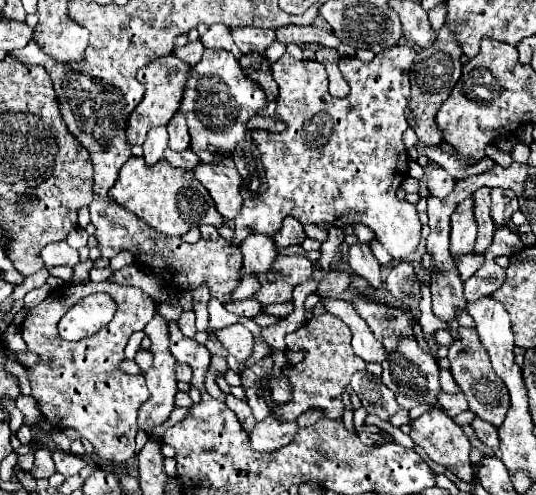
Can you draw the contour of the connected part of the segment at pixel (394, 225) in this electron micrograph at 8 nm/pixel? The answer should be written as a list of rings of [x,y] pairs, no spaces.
[[[393,45],[375,55],[373,61],[365,63],[357,57],[345,57],[339,61],[339,69],[351,87],[345,99],[329,95],[329,81],[325,67],[319,61],[297,61],[285,53],[279,61],[271,63],[273,79],[279,85],[277,113],[275,119],[283,121],[287,129],[283,133],[253,131],[253,139],[261,151],[261,161],[267,175],[267,191],[245,199],[239,217],[235,219],[234,238],[231,243],[240,245],[249,233],[275,235],[285,217],[295,217],[301,223],[329,223],[345,227],[363,223],[373,229],[381,245],[391,253],[393,259],[407,259],[421,243],[422,224],[415,205],[401,203],[395,191],[407,177],[407,149],[401,143],[403,131],[409,127],[405,107],[411,97],[409,71],[415,59],[415,49],[409,45]]]

